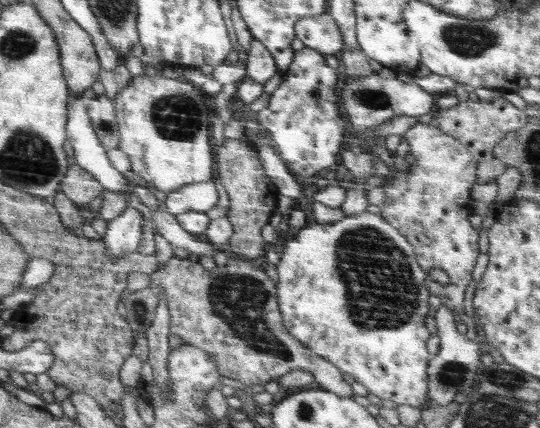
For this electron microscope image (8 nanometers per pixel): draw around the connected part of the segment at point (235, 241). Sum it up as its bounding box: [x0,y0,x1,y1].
[216,138,279,263]

